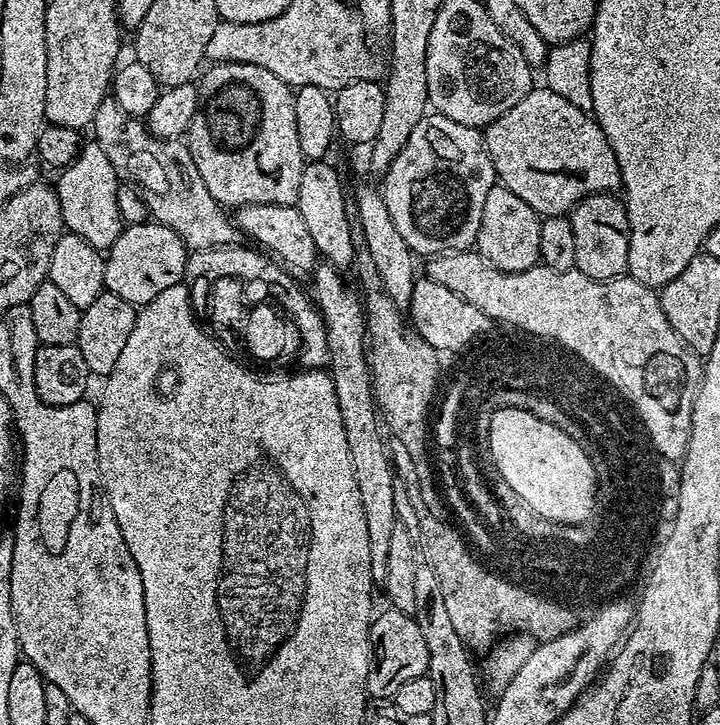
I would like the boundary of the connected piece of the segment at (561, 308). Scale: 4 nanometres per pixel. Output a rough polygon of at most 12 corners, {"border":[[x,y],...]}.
{"border":[[475,250],[426,276],[587,357],[636,401],[655,455],[690,438],[702,360],[630,275]]}

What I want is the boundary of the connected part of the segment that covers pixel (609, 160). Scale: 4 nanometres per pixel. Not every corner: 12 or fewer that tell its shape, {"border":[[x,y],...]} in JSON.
{"border":[[546,86],[483,129],[541,217],[621,187],[596,117]]}

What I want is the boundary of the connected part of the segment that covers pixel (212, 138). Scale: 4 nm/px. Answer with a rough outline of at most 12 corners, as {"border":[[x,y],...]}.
{"border":[[212,64],[186,133],[228,210],[295,205],[293,89]]}

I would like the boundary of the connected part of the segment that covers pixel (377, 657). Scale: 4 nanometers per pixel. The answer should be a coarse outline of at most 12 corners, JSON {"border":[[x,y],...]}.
{"border":[[385,607],[368,630],[373,701],[428,670],[415,615]]}

